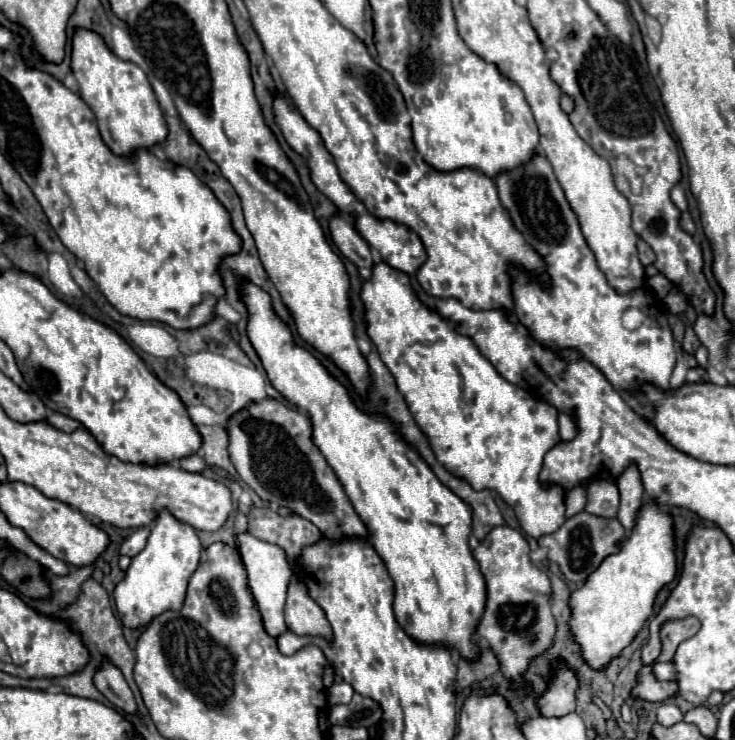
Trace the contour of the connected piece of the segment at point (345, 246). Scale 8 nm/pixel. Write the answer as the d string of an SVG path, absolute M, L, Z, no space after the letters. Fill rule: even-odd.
M337 214L329 220L329 232L331 232L331 240L335 242L339 252L345 258L349 258L355 266L363 266L363 268L373 266L373 256L371 256L369 244L359 236L355 226L349 224L341 214Z

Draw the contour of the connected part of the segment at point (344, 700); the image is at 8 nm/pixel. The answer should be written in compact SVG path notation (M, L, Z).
M341 682L341 684L333 684L329 690L327 690L327 702L331 706L335 704L349 704L351 698L353 698L355 690L347 684L347 682Z

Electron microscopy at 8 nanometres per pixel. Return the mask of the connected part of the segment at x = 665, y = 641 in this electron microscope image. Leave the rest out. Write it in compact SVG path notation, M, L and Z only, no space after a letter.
M687 616L687 618L677 618L677 620L667 620L665 624L661 624L659 636L661 636L661 656L659 660L671 660L671 656L675 654L675 648L691 638L693 634L697 634L699 630L699 620L695 616Z

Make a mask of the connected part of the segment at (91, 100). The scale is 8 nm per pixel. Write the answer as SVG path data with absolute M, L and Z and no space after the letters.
M75 28L71 42L71 70L77 78L81 98L95 112L101 136L111 152L125 156L135 148L147 148L167 138L165 116L145 72L137 64L115 56L101 34L87 28Z

